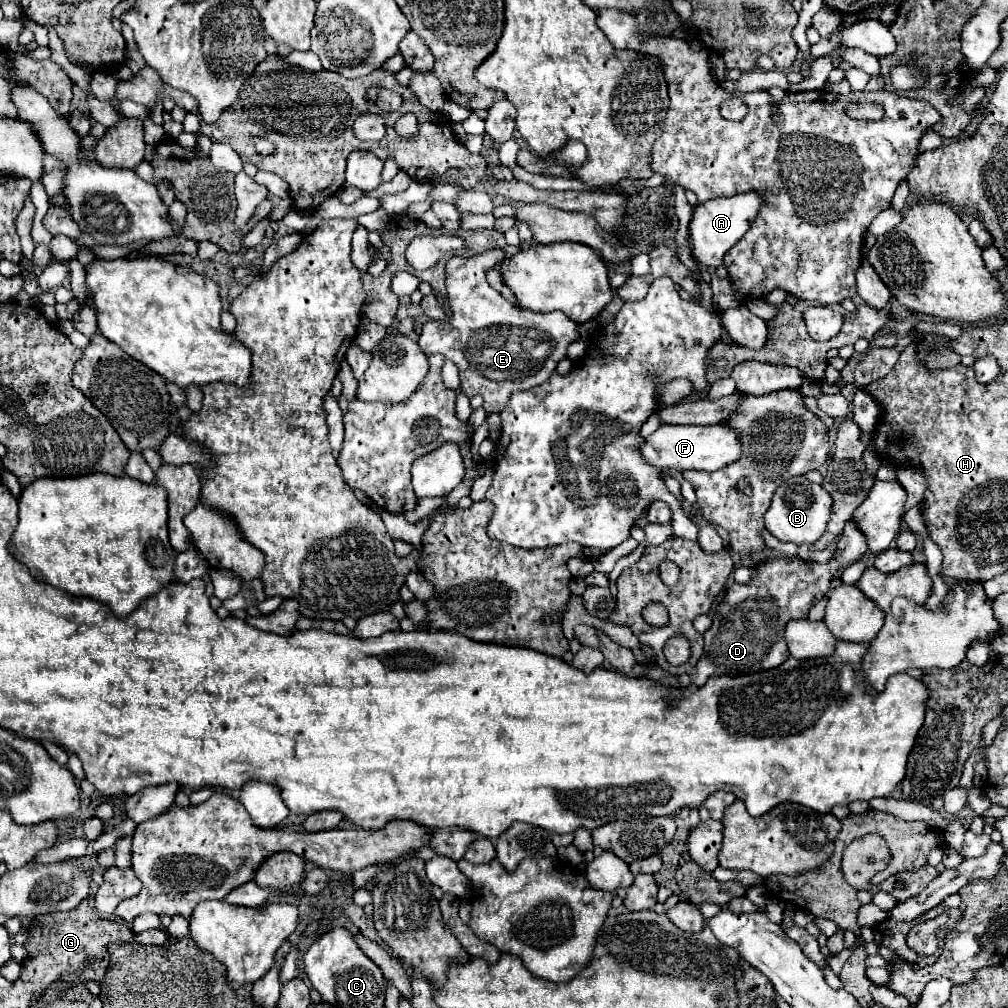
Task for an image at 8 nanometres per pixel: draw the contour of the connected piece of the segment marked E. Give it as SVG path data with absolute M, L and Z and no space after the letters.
M491 249L469 259L451 257L445 265L445 289L453 315L449 321L427 321L417 339L425 355L439 353L457 365L461 391L467 397L481 395L487 413L499 413L513 391L541 385L565 357L567 345L579 339L579 325L561 311L533 313L517 309L487 283L485 271L503 257L503 249Z

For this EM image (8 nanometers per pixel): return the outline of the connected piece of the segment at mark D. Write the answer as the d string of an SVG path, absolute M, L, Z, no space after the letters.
M849 521L835 547L835 557L825 565L809 565L797 555L773 557L757 563L757 575L749 583L733 583L731 587L727 587L723 603L717 605L717 611L713 615L713 625L705 633L705 653L697 661L695 669L685 675L669 675L659 667L645 667L647 677L661 685L687 687L691 683L703 685L709 677L743 675L779 667L789 657L787 643L783 637L785 625L791 619L805 619L807 611L829 591L833 575L839 569L845 569L851 563L859 561L865 551L865 535L853 525L853 521Z

